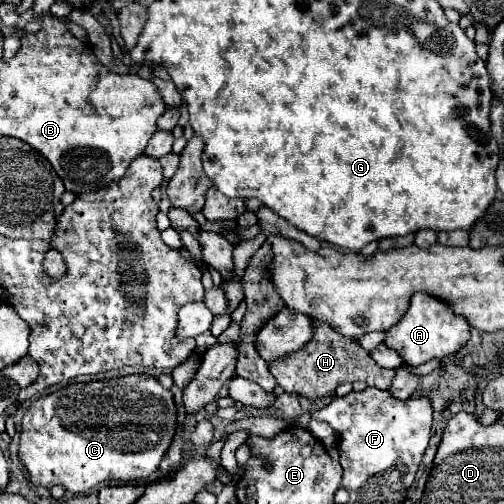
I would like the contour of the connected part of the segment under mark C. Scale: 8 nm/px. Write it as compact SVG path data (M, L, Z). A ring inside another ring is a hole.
M130 374L110 380L70 384L30 404L22 418L18 460L26 466L28 482L32 486L62 486L64 490L74 494L84 494L96 484L110 480L144 480L158 470L158 464L170 448L176 434L176 416L178 408L174 402L174 394L148 374Z

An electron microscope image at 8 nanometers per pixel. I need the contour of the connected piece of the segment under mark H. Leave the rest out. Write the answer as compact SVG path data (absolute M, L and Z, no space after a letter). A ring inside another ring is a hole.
M314 322L312 330L314 330L312 340L304 348L288 354L286 358L270 366L270 372L274 374L276 382L286 392L306 396L308 400L320 400L334 396L334 388L340 386L342 382L356 382L356 380L362 380L368 386L380 390L390 390L394 370L376 366L376 362L372 362L370 352L366 352L358 342L354 342L352 338L344 338L342 334L336 334L336 330L332 330L324 322Z

